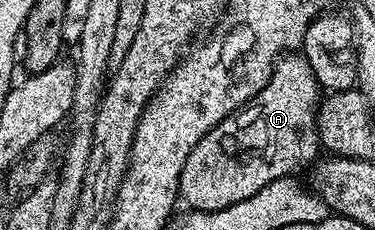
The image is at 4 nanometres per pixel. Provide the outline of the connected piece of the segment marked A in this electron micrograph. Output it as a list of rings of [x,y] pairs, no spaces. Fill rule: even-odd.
[[[299,54],[284,55],[276,63],[270,82],[242,108],[230,112],[222,122],[213,126],[213,130],[193,146],[189,158],[185,158],[179,179],[182,203],[187,203],[186,207],[196,212],[225,210],[237,202],[245,202],[245,198],[253,198],[257,190],[269,186],[274,180],[290,177],[302,164],[310,165],[321,152],[317,123],[320,99],[319,83],[315,81],[307,61]]]

